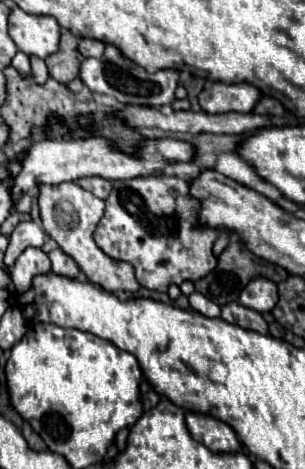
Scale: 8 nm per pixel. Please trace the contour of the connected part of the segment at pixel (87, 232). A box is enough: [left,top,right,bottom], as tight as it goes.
[39,182,139,292]

